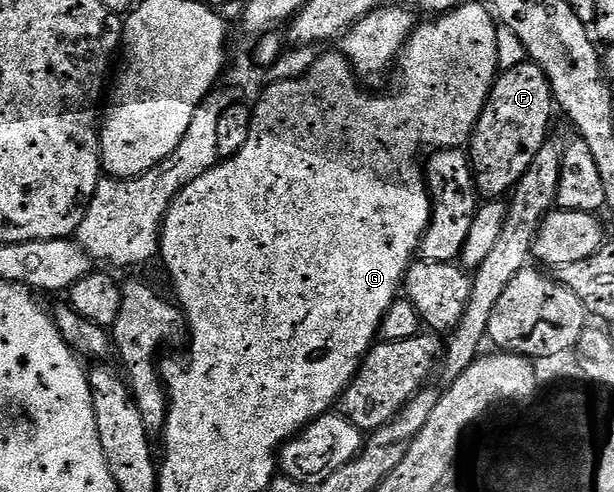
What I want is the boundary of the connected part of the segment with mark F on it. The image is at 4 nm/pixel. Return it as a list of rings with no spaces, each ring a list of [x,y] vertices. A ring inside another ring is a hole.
[[[525,63],[513,69],[504,69],[497,76],[492,87],[492,96],[484,109],[480,122],[476,124],[476,132],[470,138],[470,156],[472,159],[472,174],[476,177],[476,187],[479,196],[484,199],[500,199],[511,194],[517,183],[530,171],[530,163],[538,151],[549,141],[552,129],[552,109],[554,113],[554,98],[550,79],[540,65]]]

